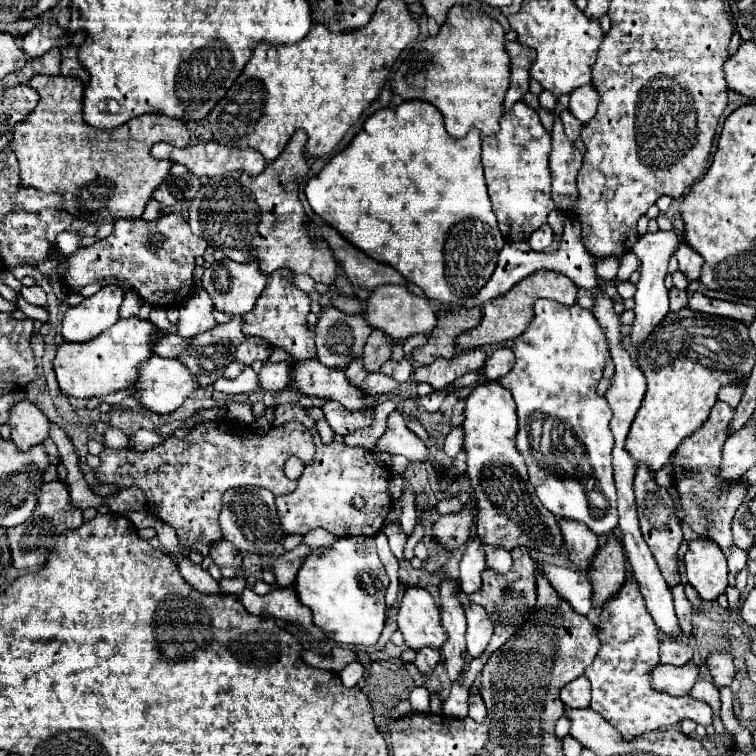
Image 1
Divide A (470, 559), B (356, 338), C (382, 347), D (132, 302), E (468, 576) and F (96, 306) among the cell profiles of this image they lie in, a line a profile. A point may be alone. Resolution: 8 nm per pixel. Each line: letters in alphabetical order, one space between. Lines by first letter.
A E
B
C
D
F

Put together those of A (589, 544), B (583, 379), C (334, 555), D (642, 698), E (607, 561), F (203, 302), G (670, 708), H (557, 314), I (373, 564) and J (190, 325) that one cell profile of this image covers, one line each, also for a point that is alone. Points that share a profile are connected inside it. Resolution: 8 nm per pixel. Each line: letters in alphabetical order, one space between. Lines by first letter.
A
B H
C I
D G
E
F J

